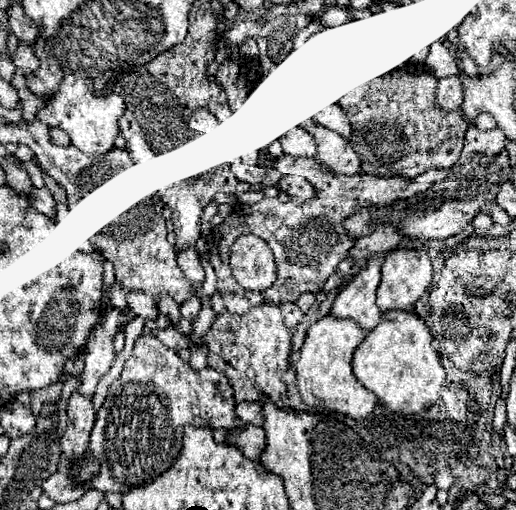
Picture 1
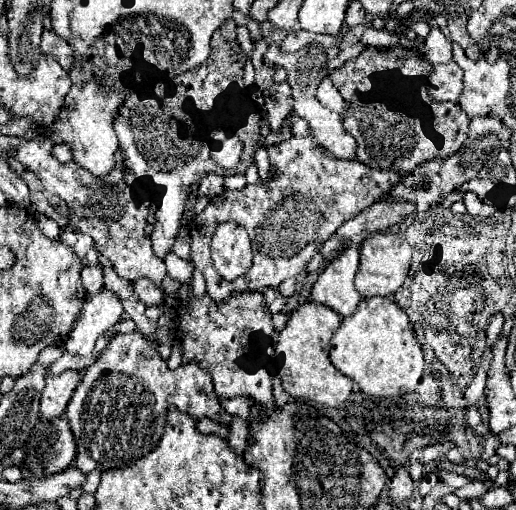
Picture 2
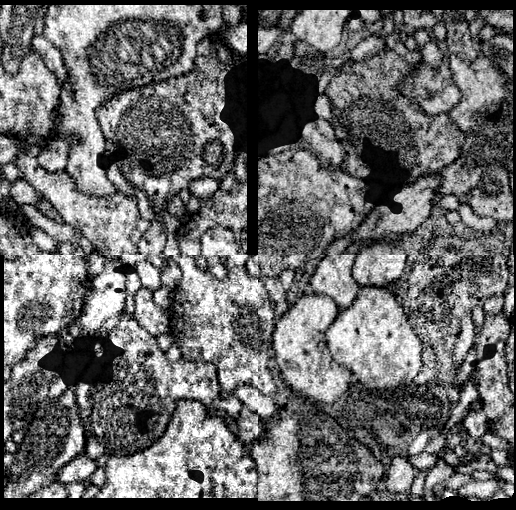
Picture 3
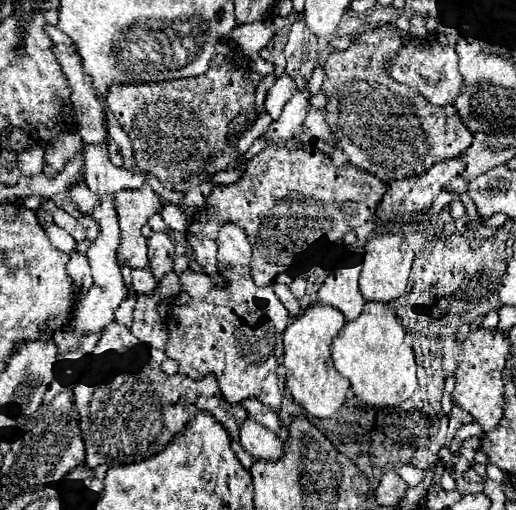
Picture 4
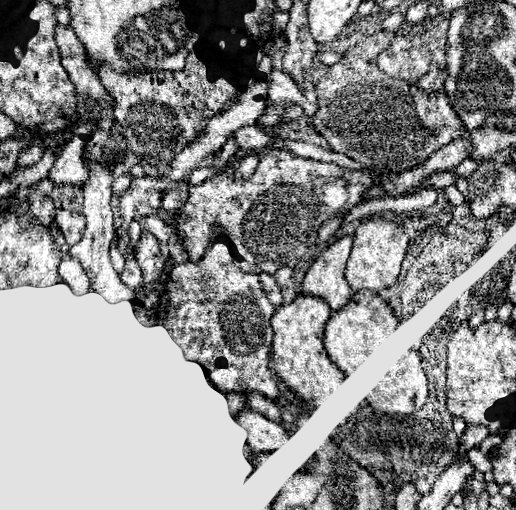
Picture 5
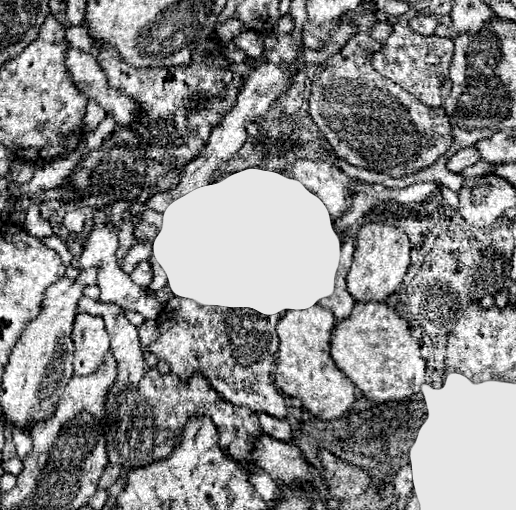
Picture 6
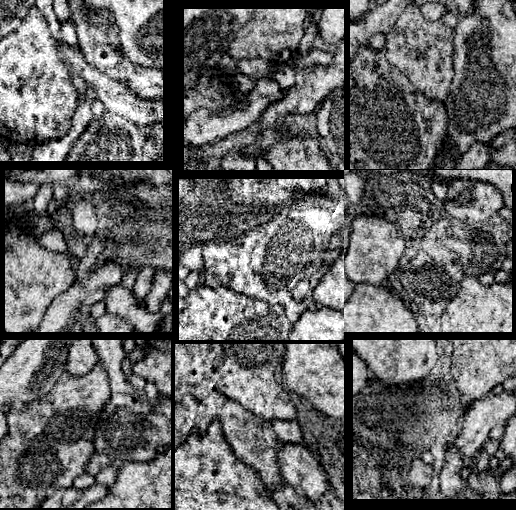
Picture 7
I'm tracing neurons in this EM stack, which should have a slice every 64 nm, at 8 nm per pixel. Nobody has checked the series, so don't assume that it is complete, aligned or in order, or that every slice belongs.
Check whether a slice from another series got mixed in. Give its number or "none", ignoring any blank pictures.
none

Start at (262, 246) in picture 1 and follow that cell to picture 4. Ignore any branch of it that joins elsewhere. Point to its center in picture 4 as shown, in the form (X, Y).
(237, 332)

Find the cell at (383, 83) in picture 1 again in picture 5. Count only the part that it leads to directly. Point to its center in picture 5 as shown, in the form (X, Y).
(382, 124)

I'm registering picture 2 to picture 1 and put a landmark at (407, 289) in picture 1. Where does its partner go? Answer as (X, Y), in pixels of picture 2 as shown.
(386, 276)

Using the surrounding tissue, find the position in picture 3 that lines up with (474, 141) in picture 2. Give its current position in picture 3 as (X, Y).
(470, 151)

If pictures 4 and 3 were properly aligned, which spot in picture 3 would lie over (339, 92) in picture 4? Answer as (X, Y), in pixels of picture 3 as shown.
(338, 106)

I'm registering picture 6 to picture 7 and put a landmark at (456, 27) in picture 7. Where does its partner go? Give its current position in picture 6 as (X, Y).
(457, 40)

